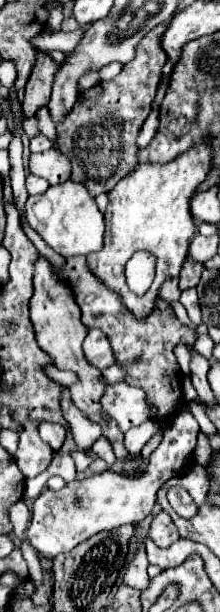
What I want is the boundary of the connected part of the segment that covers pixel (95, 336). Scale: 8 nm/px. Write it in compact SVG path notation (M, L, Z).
M89 329L83 342L83 351L87 361L99 371L105 371L115 363L115 353L109 345L109 339L99 329Z

